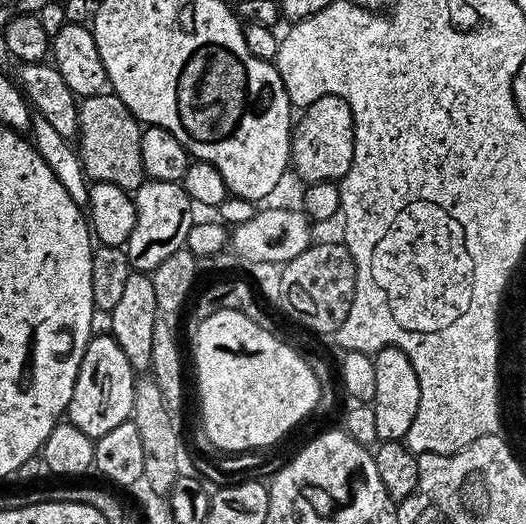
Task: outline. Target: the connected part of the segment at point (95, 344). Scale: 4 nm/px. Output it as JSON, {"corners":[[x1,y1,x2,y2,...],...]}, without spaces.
{"corners":[[111,334,97,335,88,344,82,358,78,382,74,386,74,398,66,413,67,419,78,430,82,430,82,434,92,437,93,441,110,434,110,430,118,430,118,426,133,419,137,379,136,369,115,338]]}

